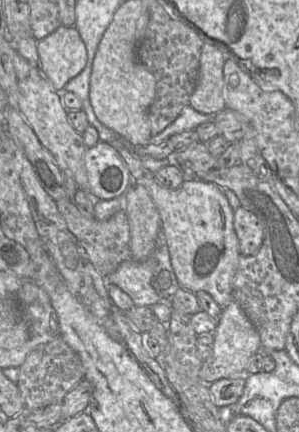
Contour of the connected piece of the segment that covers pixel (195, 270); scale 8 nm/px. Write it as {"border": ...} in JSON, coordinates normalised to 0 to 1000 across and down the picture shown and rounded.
{"border":[[[408,340],[395,352],[425,380],[438,412],[492,435],[528,481],[538,530],[602,664],[645,678],[689,674],[739,713],[753,713],[779,692],[779,650],[806,588],[779,523],[783,486],[742,435],[712,421],[632,410],[589,438],[548,435],[522,419],[518,403],[478,382],[475,366],[452,350]]]}

